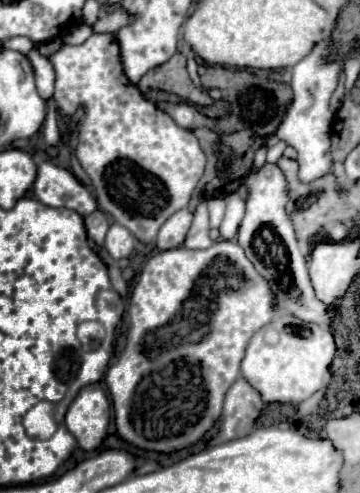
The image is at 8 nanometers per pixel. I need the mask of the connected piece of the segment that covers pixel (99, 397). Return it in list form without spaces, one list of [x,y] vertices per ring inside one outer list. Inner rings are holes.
[[[99,385],[83,387],[65,415],[65,427],[73,433],[83,451],[95,451],[101,447],[109,421],[111,407]]]

